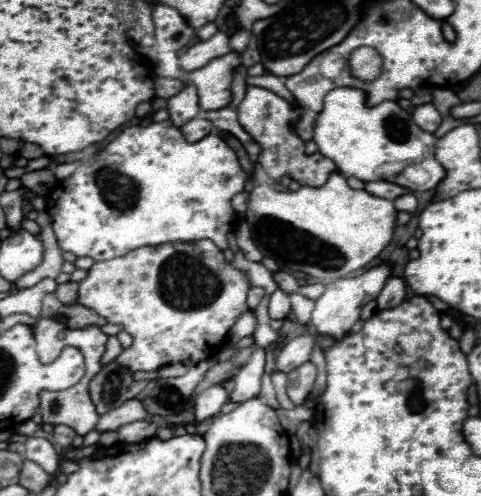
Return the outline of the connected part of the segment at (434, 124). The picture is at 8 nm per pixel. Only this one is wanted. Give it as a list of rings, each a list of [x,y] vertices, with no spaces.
[[[432,104],[416,106],[412,118],[414,118],[414,122],[416,122],[422,130],[426,130],[426,132],[434,132],[434,130],[440,126],[440,122],[442,122],[440,112],[438,112]]]

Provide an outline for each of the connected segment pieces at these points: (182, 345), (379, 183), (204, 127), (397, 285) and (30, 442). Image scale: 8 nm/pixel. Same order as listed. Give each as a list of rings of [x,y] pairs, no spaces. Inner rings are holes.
[[[212,240],[198,242],[174,242],[160,246],[142,246],[124,256],[96,262],[88,278],[80,282],[78,302],[86,308],[96,310],[106,316],[112,324],[122,324],[124,330],[134,336],[130,348],[126,348],[116,362],[128,366],[128,370],[158,370],[170,362],[184,362],[192,366],[196,362],[208,360],[214,346],[224,346],[230,328],[248,310],[246,296],[250,290],[250,280],[230,262],[226,262],[224,252]]]
[[[376,180],[376,182],[368,182],[366,192],[370,192],[372,196],[380,196],[380,198],[388,198],[388,200],[396,200],[398,196],[406,194],[408,190],[394,184],[394,182],[386,182],[386,180]]]
[[[196,116],[196,118],[188,120],[188,122],[180,128],[180,132],[184,134],[184,138],[186,138],[188,142],[198,142],[200,138],[204,138],[204,136],[208,136],[208,134],[212,132],[212,122],[206,120],[206,118],[202,118],[202,116]]]
[[[392,276],[392,278],[386,282],[386,286],[384,286],[384,290],[380,292],[380,296],[378,296],[376,302],[378,302],[378,308],[384,310],[384,308],[398,306],[404,298],[406,298],[406,282],[404,282],[402,278],[398,278],[398,276]]]
[[[30,436],[26,440],[26,454],[24,458],[40,464],[48,474],[56,474],[58,472],[58,464],[60,464],[60,456],[54,450],[52,442],[46,438],[38,438],[38,436]]]

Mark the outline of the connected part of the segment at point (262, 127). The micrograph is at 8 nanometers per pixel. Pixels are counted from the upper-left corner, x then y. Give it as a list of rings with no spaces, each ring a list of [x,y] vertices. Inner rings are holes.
[[[248,86],[248,92],[240,106],[236,108],[238,120],[244,126],[244,130],[262,146],[262,154],[258,162],[262,168],[268,172],[270,178],[280,180],[284,174],[290,174],[294,180],[298,180],[304,186],[322,186],[328,180],[328,174],[336,170],[334,162],[330,158],[324,158],[322,154],[312,154],[308,156],[304,152],[304,142],[296,138],[296,132],[292,126],[296,124],[296,118],[300,116],[300,110],[296,110],[292,104],[288,104],[284,98],[278,94],[258,88],[258,86]]]

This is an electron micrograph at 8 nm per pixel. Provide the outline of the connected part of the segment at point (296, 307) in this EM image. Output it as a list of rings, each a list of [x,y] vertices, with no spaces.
[[[290,294],[290,302],[292,302],[292,312],[296,316],[296,320],[300,324],[306,324],[310,320],[310,314],[314,310],[314,300],[302,296],[302,294]]]

